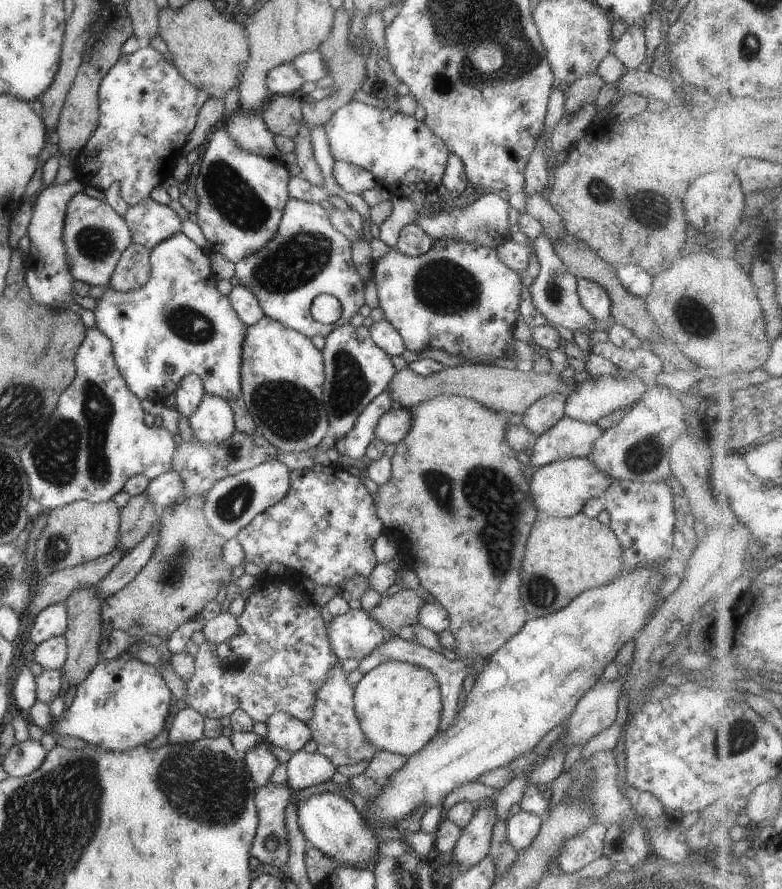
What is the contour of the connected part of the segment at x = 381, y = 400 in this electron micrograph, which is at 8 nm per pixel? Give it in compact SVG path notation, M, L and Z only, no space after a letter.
M385 388L363 408L355 424L334 442L333 448L339 456L343 454L351 460L361 459L367 445L373 440L377 421L390 409L391 401Z

